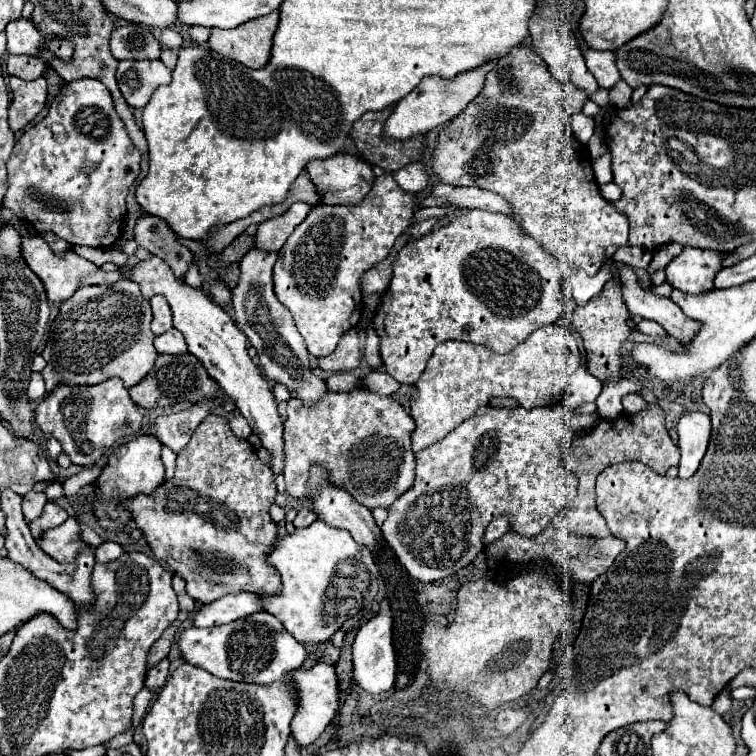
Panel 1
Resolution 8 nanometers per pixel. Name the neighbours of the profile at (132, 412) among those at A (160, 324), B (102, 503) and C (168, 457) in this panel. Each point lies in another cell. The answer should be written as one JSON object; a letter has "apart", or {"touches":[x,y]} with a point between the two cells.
{"A":"apart","B":{"touches":[118,444]},"C":"apart"}

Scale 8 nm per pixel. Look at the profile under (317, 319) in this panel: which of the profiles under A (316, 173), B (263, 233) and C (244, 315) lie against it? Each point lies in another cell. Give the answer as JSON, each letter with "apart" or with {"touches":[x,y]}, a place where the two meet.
{"A":{"touches":[352,204]},"B":{"touches":[294,228]},"C":{"touches":[287,308]}}

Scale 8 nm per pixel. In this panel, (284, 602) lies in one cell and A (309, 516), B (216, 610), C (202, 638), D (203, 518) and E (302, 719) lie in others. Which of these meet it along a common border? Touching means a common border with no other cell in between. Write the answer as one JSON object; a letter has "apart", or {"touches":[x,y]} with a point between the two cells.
{"A":{"touches":[307,526]},"B":{"touches":[263,602]},"C":{"touches":[285,627]},"D":{"touches":[276,571]},"E":"apart"}

